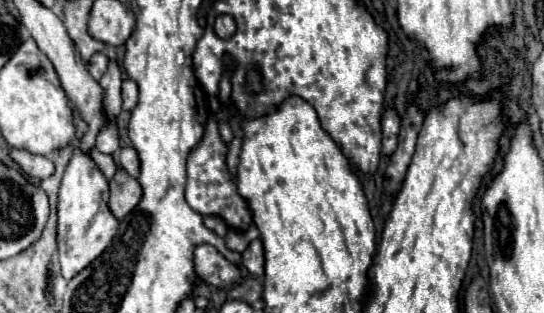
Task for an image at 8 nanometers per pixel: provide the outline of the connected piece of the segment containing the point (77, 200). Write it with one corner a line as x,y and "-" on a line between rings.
80,147
74,149
58,193
58,257
64,279
72,279
100,257
118,233
118,219
110,213
108,193
108,179
100,167

